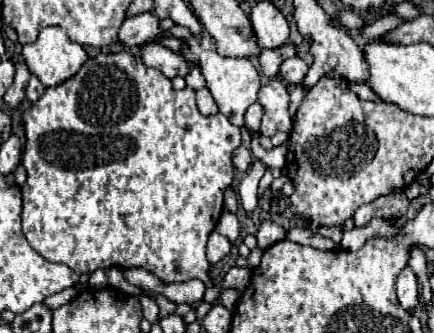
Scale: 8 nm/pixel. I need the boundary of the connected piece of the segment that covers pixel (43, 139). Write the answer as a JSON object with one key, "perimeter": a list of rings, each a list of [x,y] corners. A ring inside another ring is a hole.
{"perimeter":[[[127,51],[119,53],[99,53],[97,57],[87,59],[87,63],[79,69],[75,77],[69,81],[49,87],[37,103],[31,103],[29,109],[21,113],[23,129],[25,129],[25,151],[23,151],[23,167],[27,171],[27,181],[21,187],[23,193],[23,233],[29,245],[47,261],[65,263],[75,273],[93,273],[97,269],[131,269],[141,267],[157,275],[165,283],[181,283],[189,279],[201,279],[207,283],[209,263],[205,257],[205,243],[209,233],[215,229],[221,209],[223,209],[223,193],[233,179],[233,151],[241,145],[239,127],[231,125],[229,119],[221,113],[203,117],[195,105],[195,91],[185,87],[183,91],[173,91],[171,79],[167,79],[161,71],[147,67],[141,57],[135,57]]]}

